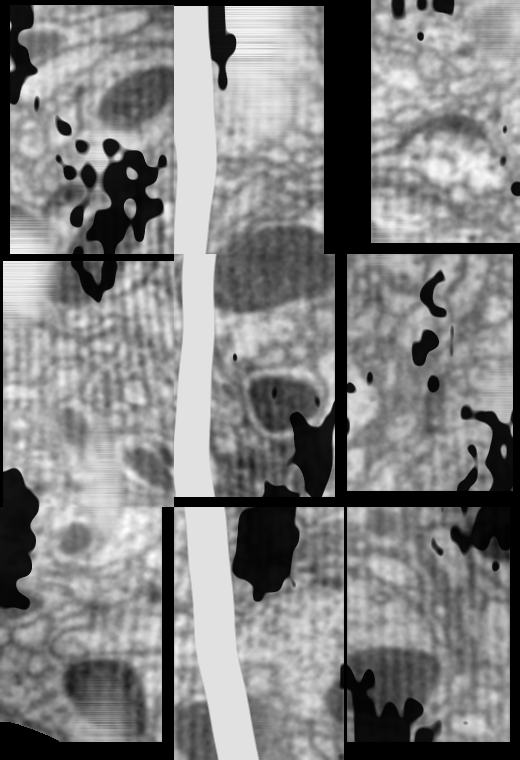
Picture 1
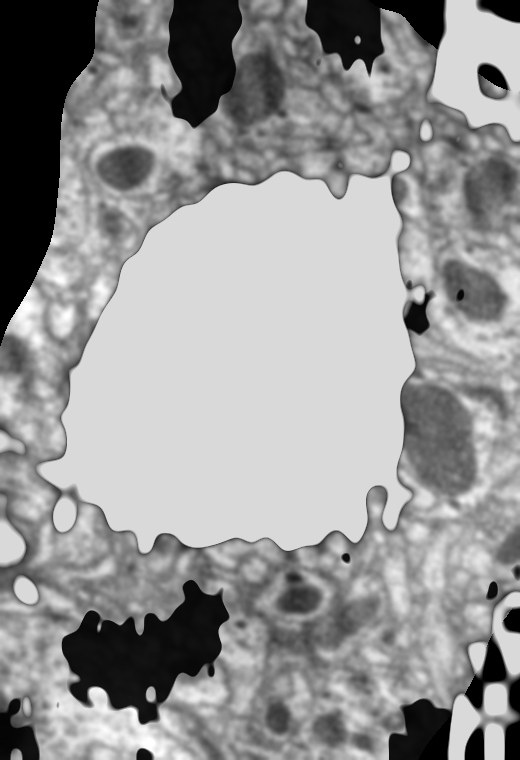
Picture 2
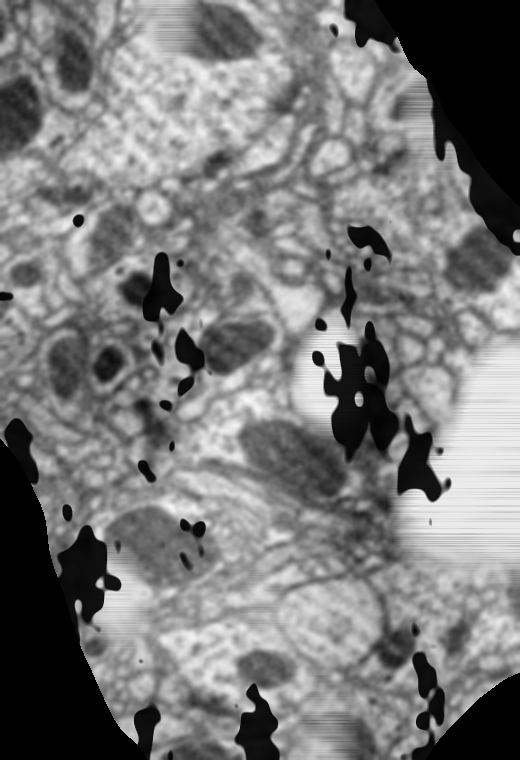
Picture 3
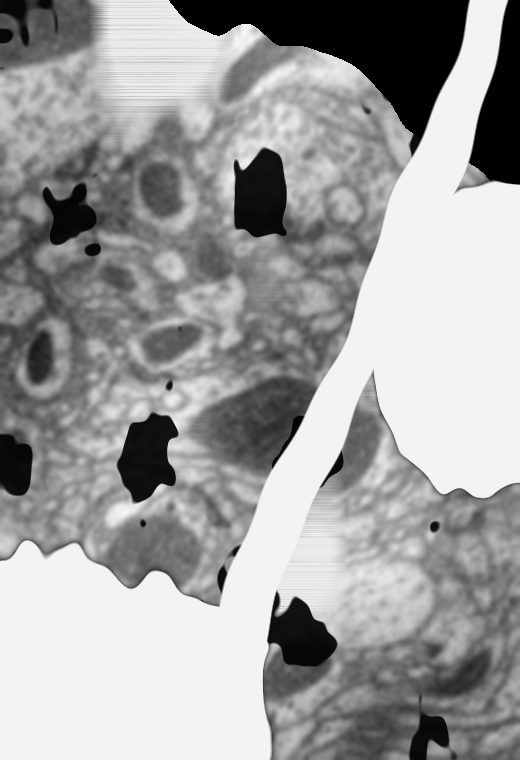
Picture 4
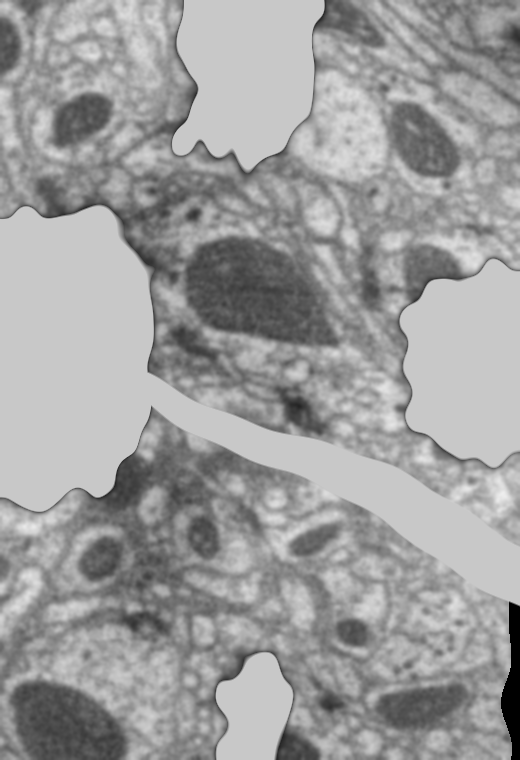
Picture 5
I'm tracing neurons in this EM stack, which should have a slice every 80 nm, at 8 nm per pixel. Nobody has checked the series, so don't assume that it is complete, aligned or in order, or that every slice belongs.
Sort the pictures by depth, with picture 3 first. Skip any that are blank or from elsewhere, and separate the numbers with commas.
3, 2, 1, 4, 5

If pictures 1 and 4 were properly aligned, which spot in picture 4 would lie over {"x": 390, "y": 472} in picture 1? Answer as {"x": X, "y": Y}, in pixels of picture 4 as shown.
{"x": 204, "y": 235}

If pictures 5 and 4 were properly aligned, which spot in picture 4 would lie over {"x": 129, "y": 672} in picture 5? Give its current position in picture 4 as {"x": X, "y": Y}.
{"x": 41, "y": 107}

